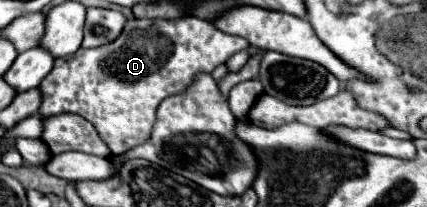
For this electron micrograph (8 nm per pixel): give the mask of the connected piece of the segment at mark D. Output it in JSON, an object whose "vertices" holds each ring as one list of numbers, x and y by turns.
{"vertices":[[195,16,175,20,127,20,121,36,113,44,105,44,103,48,79,48,73,56,55,60,53,70,39,84,43,96,39,114,51,116,61,112,75,112,97,128,101,140,105,140,113,154,123,154,129,148,135,148,149,140,157,106,167,96,185,92,185,88,189,88,189,82,193,82,197,74,211,74,217,66,225,64,235,52,247,48,249,42,241,40,241,36,221,32,211,22,205,22]]}

